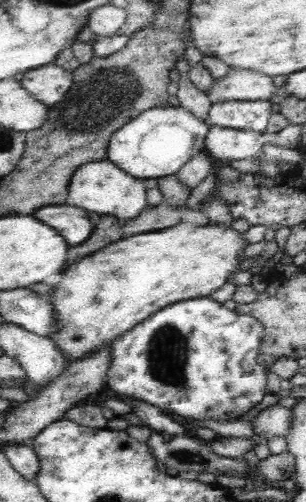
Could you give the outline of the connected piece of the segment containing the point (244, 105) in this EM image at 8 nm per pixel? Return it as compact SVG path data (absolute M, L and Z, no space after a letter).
M225 101L210 106L207 123L210 126L252 130L265 133L272 102L268 101Z

